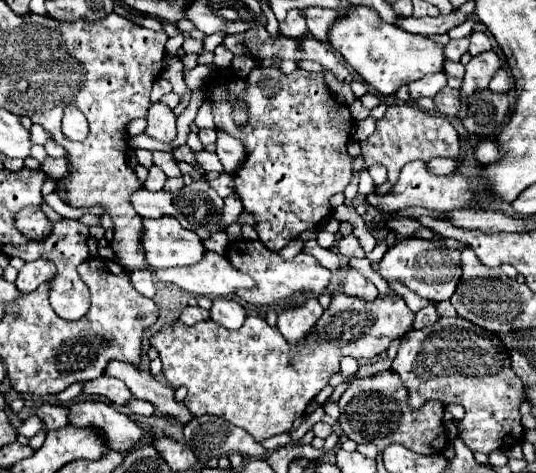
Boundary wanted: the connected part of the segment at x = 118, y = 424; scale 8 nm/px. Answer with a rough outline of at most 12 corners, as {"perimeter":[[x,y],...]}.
{"perimeter":[[103,401],[69,405],[69,423],[97,427],[113,451],[129,451],[143,431]]}

